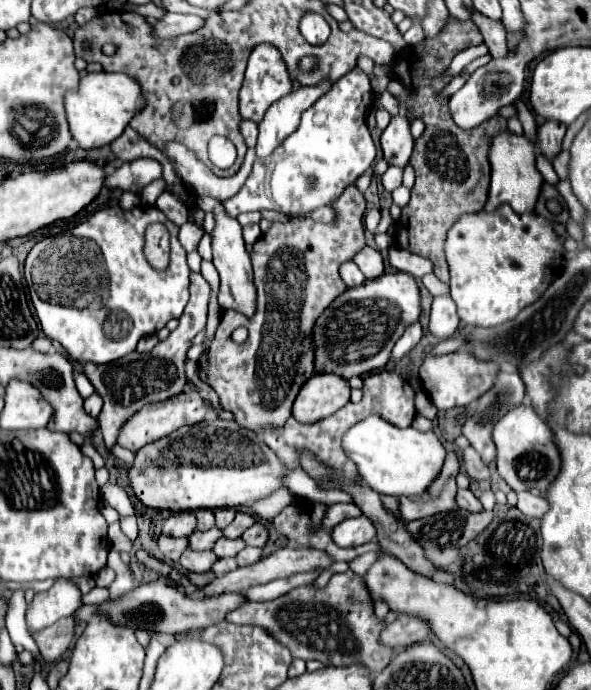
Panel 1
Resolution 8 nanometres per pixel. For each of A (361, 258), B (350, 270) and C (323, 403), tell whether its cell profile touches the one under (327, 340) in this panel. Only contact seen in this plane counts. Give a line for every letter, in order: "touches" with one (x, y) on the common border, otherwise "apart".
A: touches (376, 277)
B: touches (356, 286)
C: touches (332, 372)

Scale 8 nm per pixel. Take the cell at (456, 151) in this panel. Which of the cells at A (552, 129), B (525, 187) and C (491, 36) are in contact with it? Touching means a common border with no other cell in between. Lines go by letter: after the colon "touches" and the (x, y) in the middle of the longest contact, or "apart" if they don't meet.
A: apart
B: touches (490, 167)
C: touches (478, 29)

